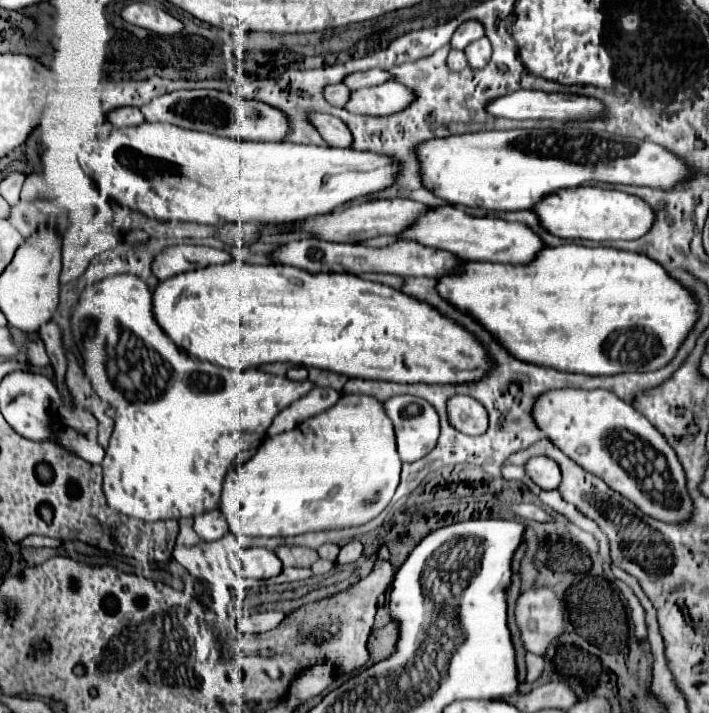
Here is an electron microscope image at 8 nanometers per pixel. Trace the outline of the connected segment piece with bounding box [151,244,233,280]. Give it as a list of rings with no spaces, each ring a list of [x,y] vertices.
[[[177,244],[177,246],[167,246],[165,250],[159,252],[159,256],[153,258],[151,272],[159,280],[167,280],[169,276],[195,270],[195,268],[205,268],[211,264],[225,264],[231,262],[233,256],[229,252],[209,248],[209,246],[191,246],[191,244]]]

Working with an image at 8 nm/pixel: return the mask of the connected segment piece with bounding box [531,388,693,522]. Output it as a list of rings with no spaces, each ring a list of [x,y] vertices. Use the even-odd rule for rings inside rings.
[[[561,388],[543,392],[531,414],[555,448],[603,478],[609,488],[629,498],[641,512],[665,522],[683,522],[691,516],[693,504],[675,450],[631,404],[601,388]]]

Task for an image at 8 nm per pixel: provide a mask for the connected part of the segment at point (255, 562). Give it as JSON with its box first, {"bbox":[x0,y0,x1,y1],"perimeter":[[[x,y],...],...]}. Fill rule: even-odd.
{"bbox":[239,548,281,580],"perimeter":[[[263,548],[241,550],[239,560],[241,560],[241,574],[257,580],[267,580],[281,572],[281,560],[273,552]]]}

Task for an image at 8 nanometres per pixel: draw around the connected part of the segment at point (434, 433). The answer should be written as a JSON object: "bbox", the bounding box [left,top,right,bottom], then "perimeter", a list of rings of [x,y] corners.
{"bbox":[383,396,439,462],"perimeter":[[[393,396],[391,400],[385,400],[383,406],[395,426],[397,452],[401,456],[401,462],[415,462],[427,456],[431,448],[435,448],[437,438],[439,438],[439,416],[427,400],[417,398],[417,396]]]}

